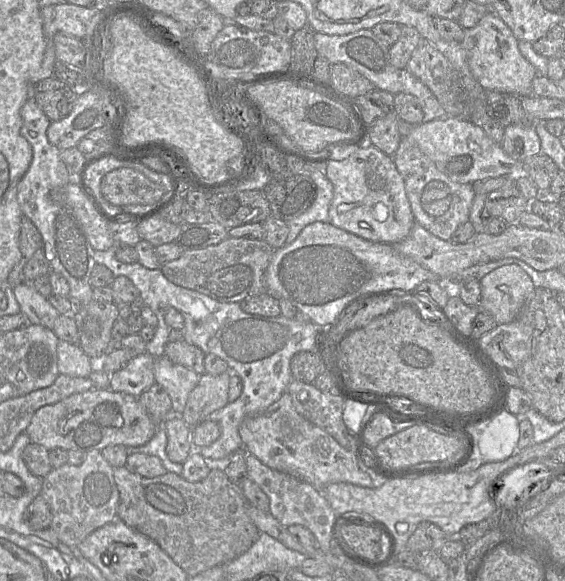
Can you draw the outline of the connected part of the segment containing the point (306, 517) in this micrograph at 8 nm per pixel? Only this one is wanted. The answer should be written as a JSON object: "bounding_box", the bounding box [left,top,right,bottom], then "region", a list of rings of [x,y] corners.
{"bounding_box":[246,454,336,552],"region":[[[246,454],[247,477],[253,480],[267,495],[269,499],[270,513],[283,526],[301,525],[310,530],[323,552],[331,552],[331,527],[336,517],[336,512],[321,490],[317,490],[311,484],[294,477],[269,468],[258,458],[251,454]]]}

